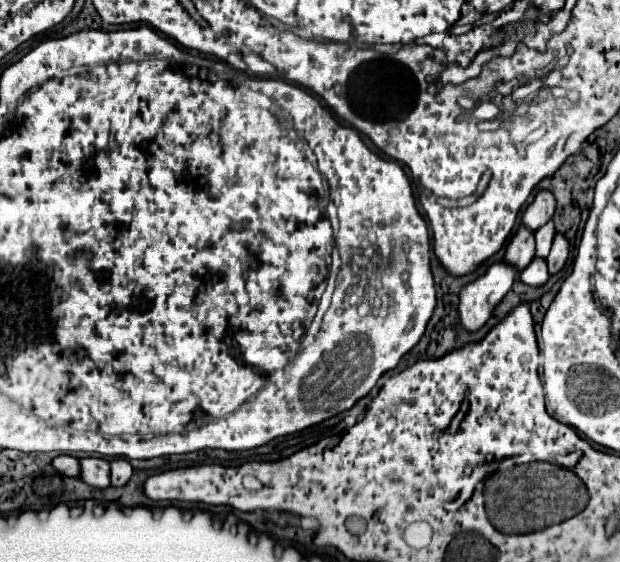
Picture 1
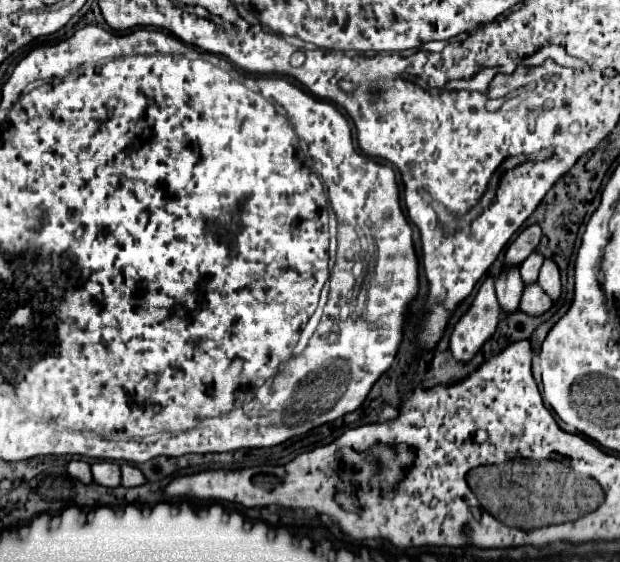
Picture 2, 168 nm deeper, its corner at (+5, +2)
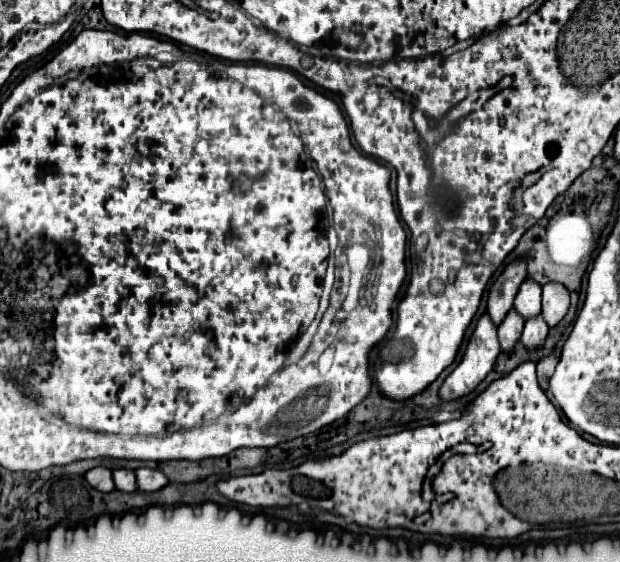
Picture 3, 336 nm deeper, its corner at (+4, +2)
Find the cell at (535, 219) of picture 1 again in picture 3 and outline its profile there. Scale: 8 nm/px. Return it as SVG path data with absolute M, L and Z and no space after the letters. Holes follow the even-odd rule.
M515 259L509 265L505 265L503 273L497 277L497 281L489 289L489 299L487 299L487 311L495 325L499 325L499 319L507 315L507 311L513 305L515 291L519 289L519 283L527 277L527 263L525 259Z

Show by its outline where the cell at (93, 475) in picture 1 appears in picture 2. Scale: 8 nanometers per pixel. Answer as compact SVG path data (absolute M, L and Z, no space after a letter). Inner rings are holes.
M110 461L96 463L96 465L92 465L92 475L94 475L94 481L98 485L120 487L122 473L120 473L120 465L118 463L110 463Z

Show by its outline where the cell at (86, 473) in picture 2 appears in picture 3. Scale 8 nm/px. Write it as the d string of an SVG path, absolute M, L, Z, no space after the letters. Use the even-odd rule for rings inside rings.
M93 467L85 473L85 479L91 487L95 487L97 491L103 491L103 493L109 493L115 489L113 485L113 479L111 479L111 469L107 467Z

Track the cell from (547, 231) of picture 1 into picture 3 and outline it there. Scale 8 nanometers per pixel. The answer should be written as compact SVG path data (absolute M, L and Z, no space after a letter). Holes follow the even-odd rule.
M527 277L521 283L515 297L515 309L523 315L523 319L529 319L541 311L541 285L533 277Z

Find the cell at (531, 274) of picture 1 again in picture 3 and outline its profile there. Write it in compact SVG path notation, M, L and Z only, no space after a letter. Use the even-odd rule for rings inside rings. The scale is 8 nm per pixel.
M539 313L539 315L535 315L535 317L531 317L531 319L525 321L521 341L523 341L523 345L525 345L527 349L537 349L537 347L545 341L547 331L549 331L549 327L547 327L543 315Z

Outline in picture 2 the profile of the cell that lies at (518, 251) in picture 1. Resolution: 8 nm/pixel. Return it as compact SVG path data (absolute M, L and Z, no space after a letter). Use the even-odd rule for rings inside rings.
M518 267L504 269L496 279L496 297L500 303L502 317L508 317L520 309L520 297L522 297L522 279L518 273Z

